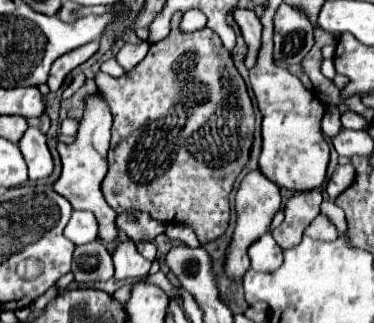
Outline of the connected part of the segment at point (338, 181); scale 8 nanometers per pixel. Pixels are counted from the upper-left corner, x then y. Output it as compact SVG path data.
M345 164L345 166L337 166L335 174L331 176L329 184L327 184L327 194L331 200L335 200L343 190L347 190L351 184L355 182L355 168L351 164Z

